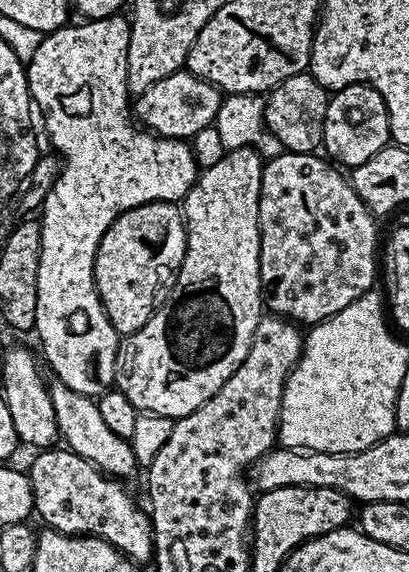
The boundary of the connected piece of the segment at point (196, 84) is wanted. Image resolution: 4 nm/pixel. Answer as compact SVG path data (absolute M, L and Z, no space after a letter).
M182 68L163 80L155 80L147 92L136 95L131 110L136 121L159 138L191 140L203 129L214 125L222 99L222 91L217 87Z

